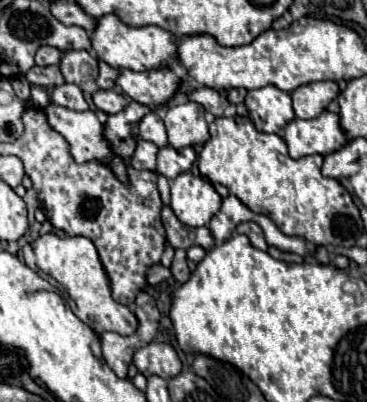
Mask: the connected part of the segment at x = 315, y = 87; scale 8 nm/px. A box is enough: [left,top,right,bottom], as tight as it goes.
[291,82,339,118]

